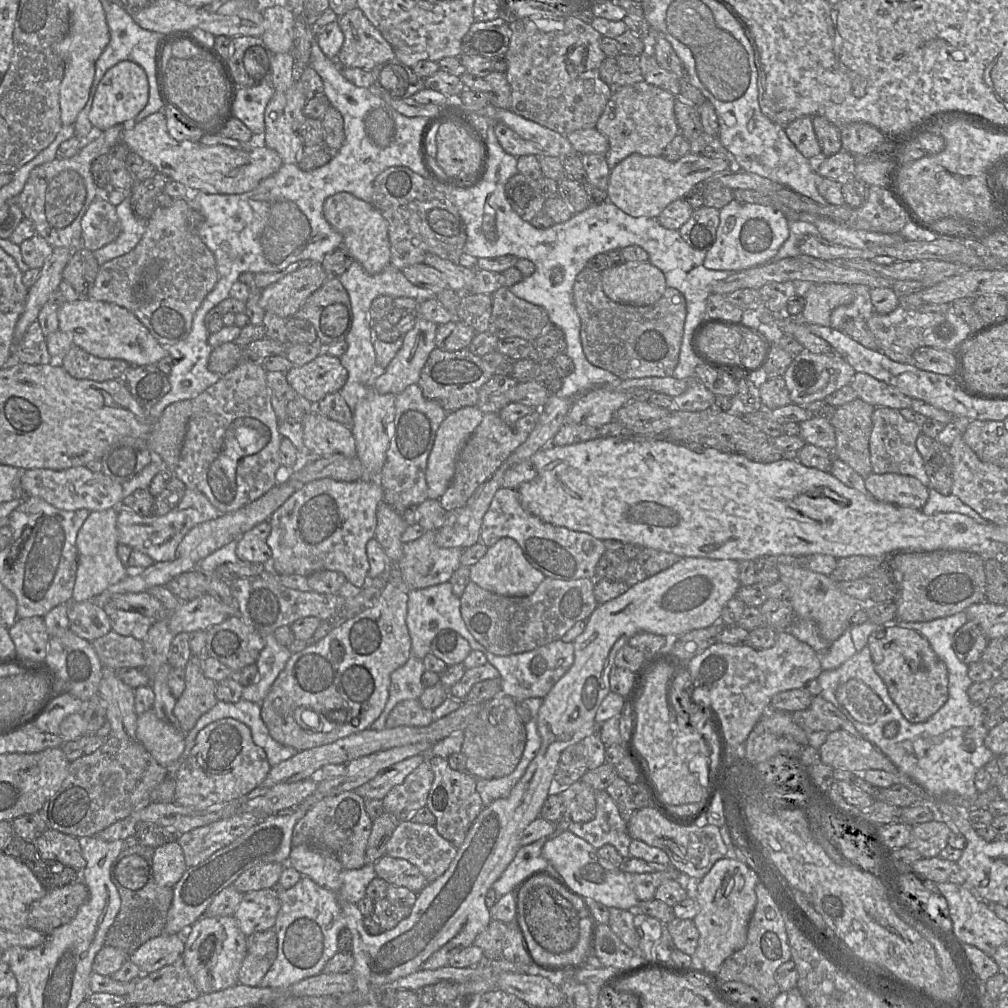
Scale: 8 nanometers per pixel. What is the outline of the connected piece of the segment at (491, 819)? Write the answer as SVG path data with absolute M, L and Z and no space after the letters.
M682 557L671 567L647 577L630 587L625 593L604 604L598 605L588 618L585 630L572 642L574 645L574 663L570 669L552 687L538 711L537 727L541 737L541 747L526 768L525 773L503 798L483 807L471 825L463 843L457 848L450 866L439 878L428 883L417 895L410 915L400 921L393 929L370 935L364 928L363 918L356 904L341 902L345 926L352 934L354 964L350 970L354 978L353 991L344 994L333 994L341 1007L377 1002L385 986L414 972L435 970L447 966L448 960L463 948L473 945L477 935L492 921L485 898L488 890L496 882L511 861L520 846L523 830L540 817L541 808L554 789L554 775L561 753L597 731L595 715L597 709L610 690L609 674L615 666L617 652L629 640L640 632L662 635L670 639L686 634L689 631L706 628L720 621L723 607L733 598L741 587L739 579L739 561L733 559L709 559L699 557Z

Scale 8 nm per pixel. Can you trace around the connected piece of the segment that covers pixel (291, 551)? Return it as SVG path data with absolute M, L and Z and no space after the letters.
M322 478L311 481L294 492L273 514L268 522L271 532L267 544L272 551L270 569L277 575L308 576L317 571L342 572L350 587L362 588L368 582L369 561L367 542L375 537L377 509L384 502L383 489L377 479L352 482Z

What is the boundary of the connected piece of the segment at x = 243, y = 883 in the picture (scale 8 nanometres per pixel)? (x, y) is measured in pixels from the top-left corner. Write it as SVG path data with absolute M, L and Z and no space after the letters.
M261 863L244 871L233 883L233 886L242 894L273 888L280 879L285 867L282 863Z

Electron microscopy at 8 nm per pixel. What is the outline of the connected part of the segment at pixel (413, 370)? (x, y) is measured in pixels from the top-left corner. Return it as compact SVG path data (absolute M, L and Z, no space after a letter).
M416 317L414 327L404 335L402 347L388 367L379 371L372 388L380 394L398 395L409 385L417 384L431 351L436 348L438 325Z

